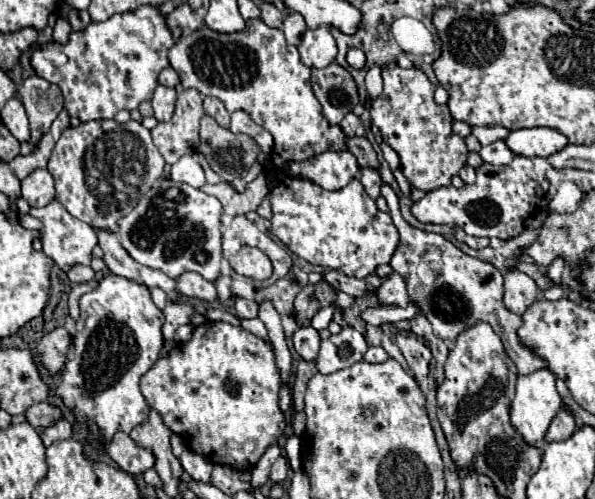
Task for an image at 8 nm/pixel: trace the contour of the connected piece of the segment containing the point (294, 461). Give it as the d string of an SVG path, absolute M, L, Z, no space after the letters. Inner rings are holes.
M290 436L290 438L286 440L286 446L284 446L284 450L286 450L286 460L288 460L292 472L300 470L300 466L302 466L302 462L300 462L300 444L302 444L302 442L300 442L298 436Z

